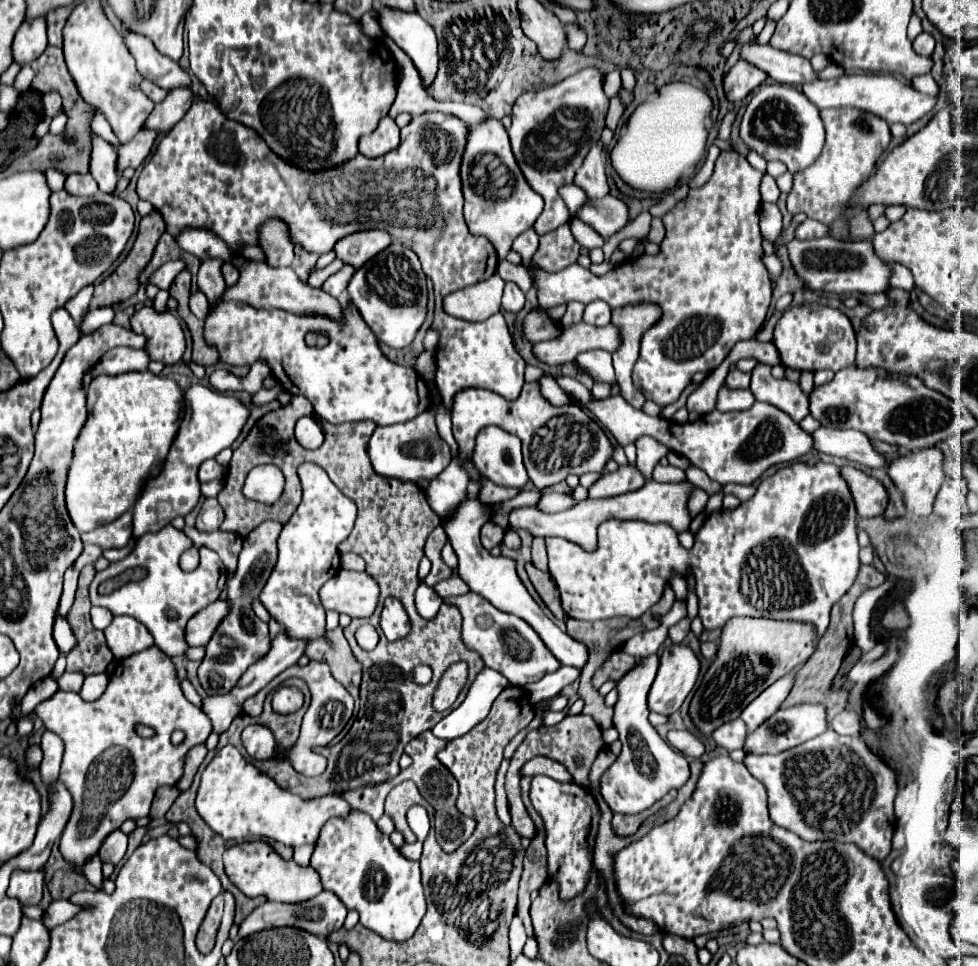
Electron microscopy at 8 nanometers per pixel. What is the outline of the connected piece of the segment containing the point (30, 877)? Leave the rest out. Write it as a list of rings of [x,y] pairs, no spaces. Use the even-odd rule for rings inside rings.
[[[22,871],[12,873],[6,895],[20,899],[24,905],[38,905],[44,891],[44,871]]]

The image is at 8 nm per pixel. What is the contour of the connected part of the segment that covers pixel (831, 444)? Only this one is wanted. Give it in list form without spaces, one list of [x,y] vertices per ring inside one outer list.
[[[822,427],[812,433],[814,449],[826,455],[844,457],[848,461],[866,465],[866,467],[884,467],[886,457],[876,453],[870,439],[864,437],[864,433],[854,429],[832,429]]]

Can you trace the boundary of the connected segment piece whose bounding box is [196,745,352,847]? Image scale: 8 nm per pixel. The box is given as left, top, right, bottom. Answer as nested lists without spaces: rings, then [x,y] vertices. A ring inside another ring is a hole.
[[[226,745],[216,751],[214,759],[202,773],[196,809],[200,817],[224,839],[242,841],[260,837],[280,841],[290,847],[300,847],[306,843],[314,845],[318,841],[322,825],[330,817],[346,817],[352,807],[336,793],[314,799],[296,797],[294,793],[288,793],[286,789],[270,781],[268,775],[260,773],[240,755],[236,747]]]

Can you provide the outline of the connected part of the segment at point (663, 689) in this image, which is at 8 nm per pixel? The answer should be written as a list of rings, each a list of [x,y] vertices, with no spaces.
[[[672,645],[660,657],[660,669],[648,695],[648,707],[654,713],[672,715],[692,693],[700,675],[700,661],[686,645]]]

